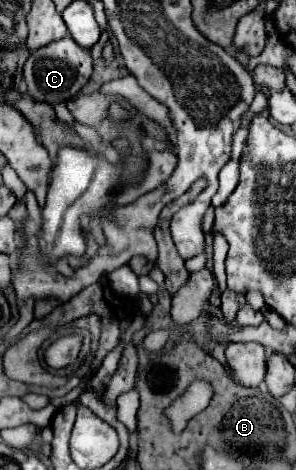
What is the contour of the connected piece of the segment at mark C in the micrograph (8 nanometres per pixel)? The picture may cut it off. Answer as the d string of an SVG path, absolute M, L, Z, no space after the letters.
M64 36L62 40L50 42L48 46L42 46L34 52L30 52L30 58L24 64L24 82L28 88L28 96L36 102L46 104L64 104L70 98L74 98L82 86L88 82L92 74L92 56L86 48L78 46L72 36Z

